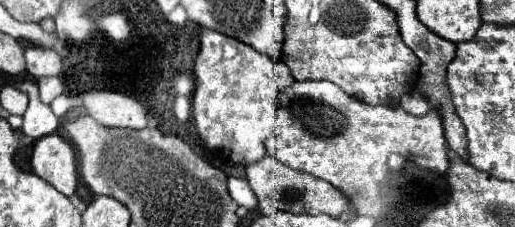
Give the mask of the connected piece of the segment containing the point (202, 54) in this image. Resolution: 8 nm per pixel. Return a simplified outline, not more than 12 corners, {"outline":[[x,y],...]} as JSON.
{"outline":[[203,29],[191,103],[231,163],[283,124],[273,59]]}

